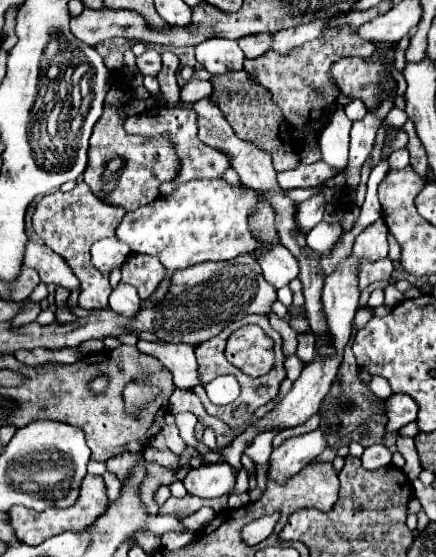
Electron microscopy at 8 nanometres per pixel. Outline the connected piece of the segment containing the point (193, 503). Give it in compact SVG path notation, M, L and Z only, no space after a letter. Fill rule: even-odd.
M186 494L184 498L168 498L164 502L164 506L160 508L160 514L172 514L172 516L184 518L184 516L190 516L192 512L200 510L202 506L208 506L208 500Z

